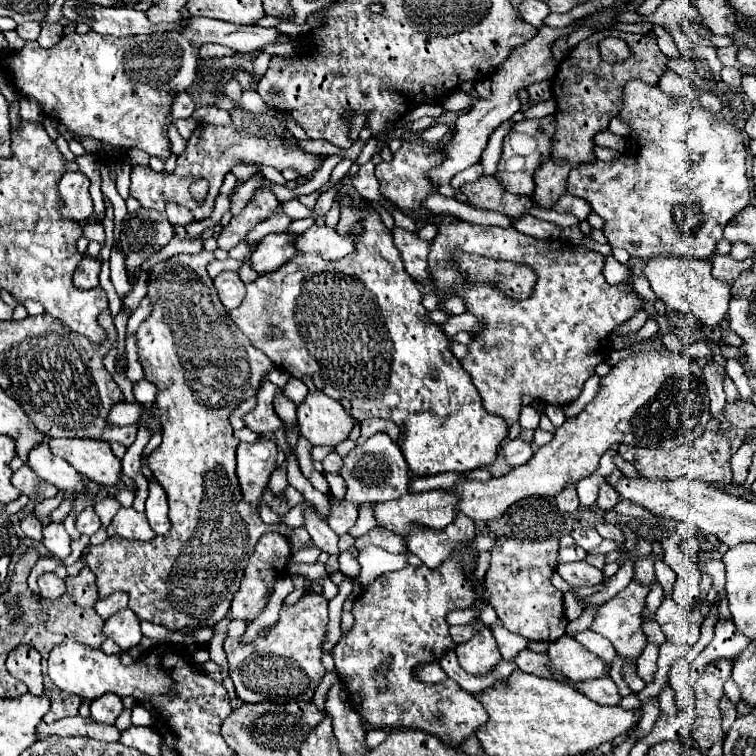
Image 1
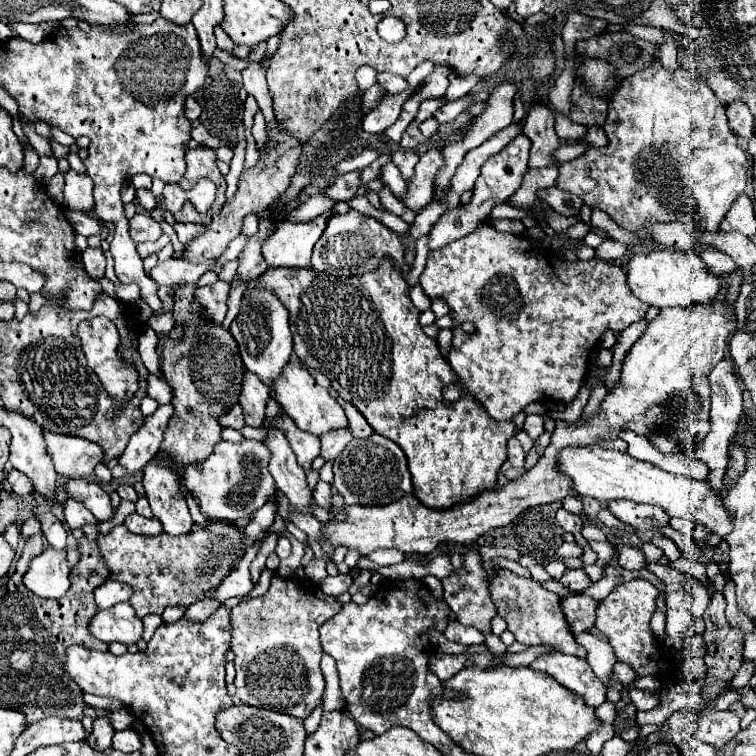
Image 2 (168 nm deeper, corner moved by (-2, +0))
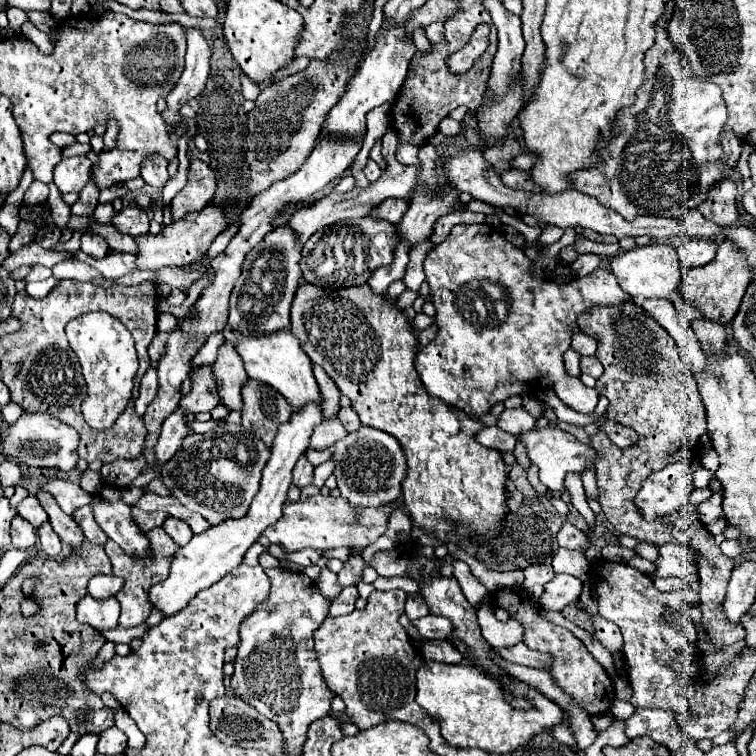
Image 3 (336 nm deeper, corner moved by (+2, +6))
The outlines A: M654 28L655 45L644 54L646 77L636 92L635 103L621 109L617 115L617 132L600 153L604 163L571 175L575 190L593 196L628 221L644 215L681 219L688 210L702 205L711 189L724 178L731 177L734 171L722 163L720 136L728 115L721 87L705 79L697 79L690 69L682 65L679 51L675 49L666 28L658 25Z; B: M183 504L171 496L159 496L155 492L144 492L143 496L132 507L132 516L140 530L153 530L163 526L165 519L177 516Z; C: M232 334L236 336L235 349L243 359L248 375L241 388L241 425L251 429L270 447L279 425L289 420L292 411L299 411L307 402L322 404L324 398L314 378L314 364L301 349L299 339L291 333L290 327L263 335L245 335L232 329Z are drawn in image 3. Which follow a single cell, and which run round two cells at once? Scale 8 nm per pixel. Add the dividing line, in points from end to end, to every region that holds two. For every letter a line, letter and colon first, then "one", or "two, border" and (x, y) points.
A: one
B: two, border (133, 506), (144, 511), (165, 511), (170, 516)
C: two, border (248, 379), (252, 377), (276, 389), (288, 401), (292, 410)

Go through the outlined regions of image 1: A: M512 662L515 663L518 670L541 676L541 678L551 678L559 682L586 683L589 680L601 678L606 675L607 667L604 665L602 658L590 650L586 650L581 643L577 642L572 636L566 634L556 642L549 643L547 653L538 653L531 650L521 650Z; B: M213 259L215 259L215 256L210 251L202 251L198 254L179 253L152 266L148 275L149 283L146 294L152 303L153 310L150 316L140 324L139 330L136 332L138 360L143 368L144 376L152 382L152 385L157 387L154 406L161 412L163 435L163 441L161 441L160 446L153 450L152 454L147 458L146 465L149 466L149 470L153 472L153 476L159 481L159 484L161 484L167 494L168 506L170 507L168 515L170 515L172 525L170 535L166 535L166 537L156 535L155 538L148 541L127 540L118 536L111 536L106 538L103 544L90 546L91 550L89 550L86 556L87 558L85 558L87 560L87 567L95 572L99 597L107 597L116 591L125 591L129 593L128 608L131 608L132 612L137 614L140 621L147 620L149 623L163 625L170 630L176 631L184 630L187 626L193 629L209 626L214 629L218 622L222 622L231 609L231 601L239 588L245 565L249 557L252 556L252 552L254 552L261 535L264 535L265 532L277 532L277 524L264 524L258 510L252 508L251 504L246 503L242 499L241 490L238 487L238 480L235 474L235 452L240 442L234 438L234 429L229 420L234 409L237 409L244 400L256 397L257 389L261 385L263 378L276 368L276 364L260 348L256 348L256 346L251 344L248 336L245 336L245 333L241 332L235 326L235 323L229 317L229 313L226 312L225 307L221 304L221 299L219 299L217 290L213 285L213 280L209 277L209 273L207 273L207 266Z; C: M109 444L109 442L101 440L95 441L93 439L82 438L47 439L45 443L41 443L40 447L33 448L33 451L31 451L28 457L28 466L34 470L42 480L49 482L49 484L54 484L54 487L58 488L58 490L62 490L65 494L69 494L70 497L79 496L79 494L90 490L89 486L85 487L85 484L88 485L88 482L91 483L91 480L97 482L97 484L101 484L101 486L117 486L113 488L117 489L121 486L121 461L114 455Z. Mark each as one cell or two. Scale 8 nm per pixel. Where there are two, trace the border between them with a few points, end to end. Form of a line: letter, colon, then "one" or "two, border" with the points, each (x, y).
A: two, border (547, 653), (549, 661), (546, 664), (546, 668), (552, 674), (564, 680)
B: one
C: two, border (47, 440), (48, 448), (71, 465), (87, 482)

